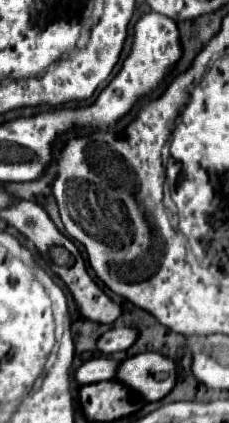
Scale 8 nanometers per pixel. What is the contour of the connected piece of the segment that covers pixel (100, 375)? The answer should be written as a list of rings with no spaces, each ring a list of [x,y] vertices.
[[[95,357],[95,359],[85,361],[81,367],[77,367],[75,373],[73,373],[73,379],[77,383],[81,383],[81,385],[109,381],[113,377],[113,373],[115,373],[115,365],[117,365],[117,361],[113,361],[113,359]]]

